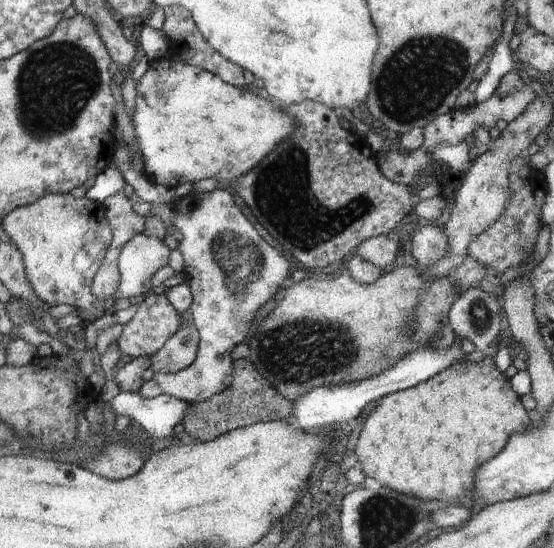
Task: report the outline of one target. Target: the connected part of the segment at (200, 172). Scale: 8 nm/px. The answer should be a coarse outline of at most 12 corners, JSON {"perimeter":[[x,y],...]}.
{"perimeter":[[174,57],[137,83],[151,182],[236,180],[295,120]]}

